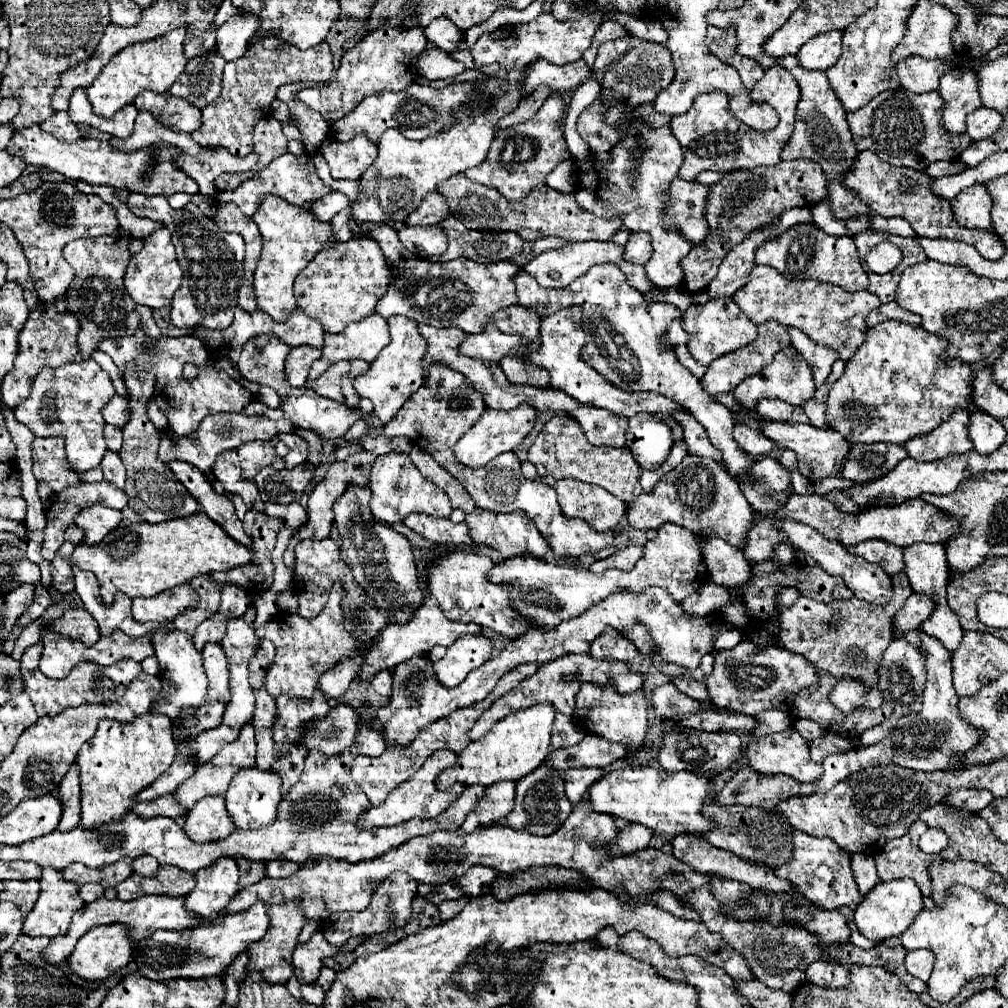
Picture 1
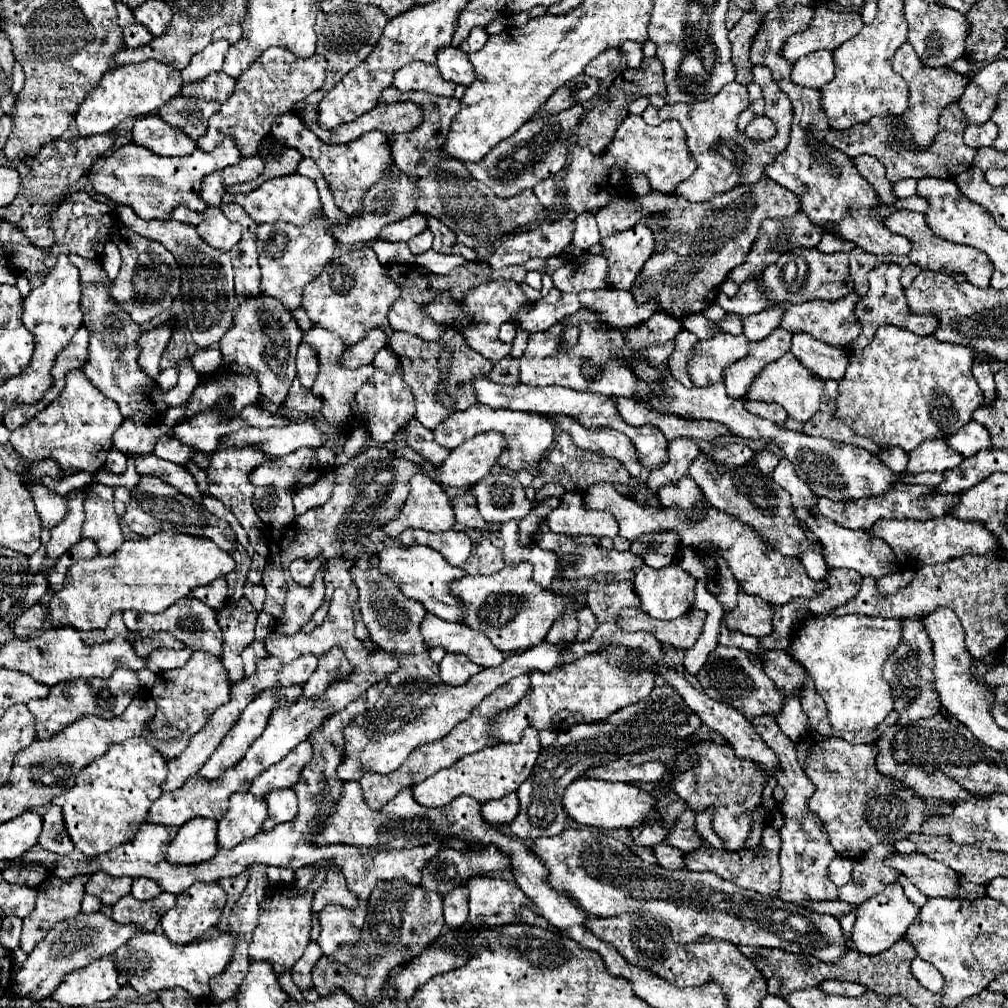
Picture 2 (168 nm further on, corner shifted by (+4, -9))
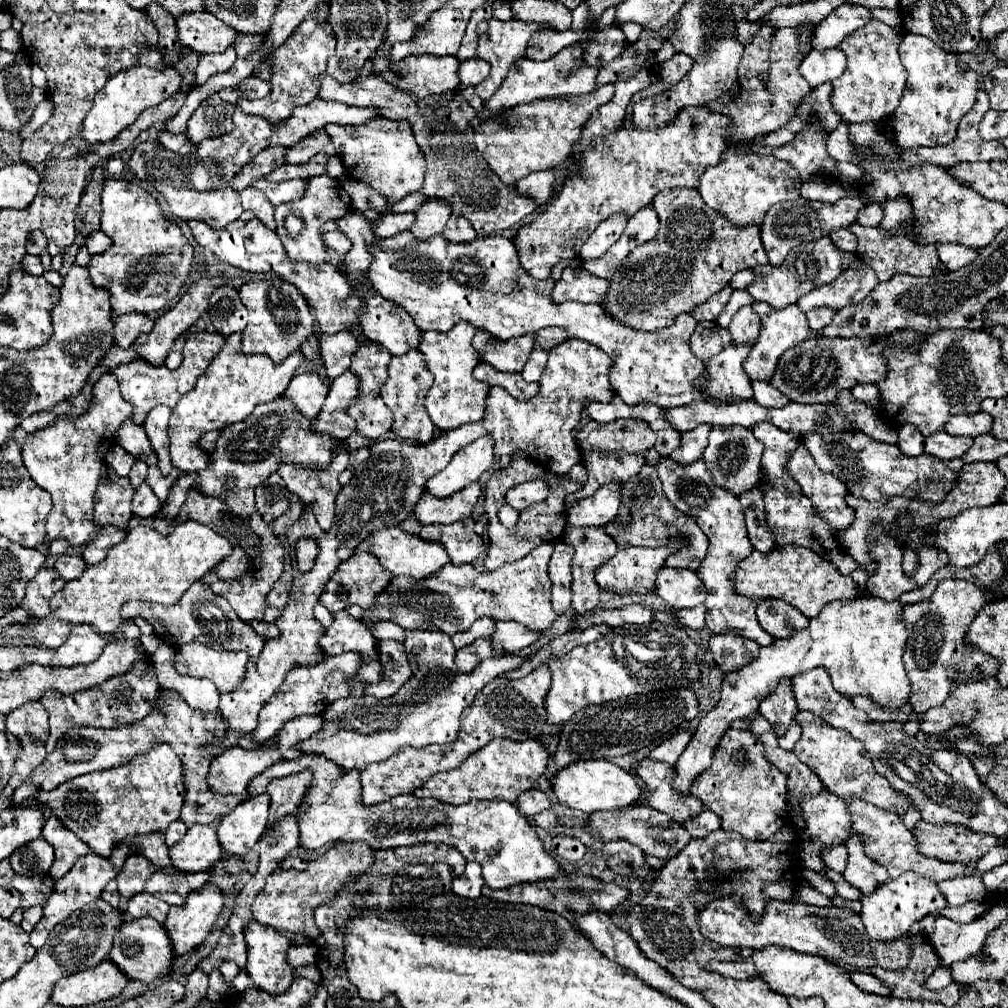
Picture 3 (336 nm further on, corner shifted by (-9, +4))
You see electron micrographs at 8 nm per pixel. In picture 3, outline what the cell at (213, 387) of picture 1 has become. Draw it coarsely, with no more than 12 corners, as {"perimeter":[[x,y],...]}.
{"perimeter":[[318,373],[294,377],[284,399],[302,417],[318,415],[330,385]]}

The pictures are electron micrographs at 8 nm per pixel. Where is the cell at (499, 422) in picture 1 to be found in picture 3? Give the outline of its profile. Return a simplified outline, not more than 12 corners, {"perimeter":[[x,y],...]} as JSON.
{"perimeter":[[492,437],[454,453],[426,481],[434,497],[450,497],[492,467]]}

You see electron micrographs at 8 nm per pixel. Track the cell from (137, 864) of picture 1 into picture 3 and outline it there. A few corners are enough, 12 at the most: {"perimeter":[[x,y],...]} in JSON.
{"perimeter":[[158,871],[146,893],[184,905],[190,885],[180,873]]}

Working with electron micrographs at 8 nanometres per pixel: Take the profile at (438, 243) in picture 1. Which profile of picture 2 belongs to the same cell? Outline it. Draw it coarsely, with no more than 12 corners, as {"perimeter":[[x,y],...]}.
{"perimeter":[[431,230],[407,242],[413,254],[423,254],[433,244]]}

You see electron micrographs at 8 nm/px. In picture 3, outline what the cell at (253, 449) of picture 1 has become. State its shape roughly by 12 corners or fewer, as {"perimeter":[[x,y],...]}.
{"perimeter":[[344,445],[326,469],[280,465],[290,493],[316,513],[322,529],[334,521],[338,475],[348,467]]}

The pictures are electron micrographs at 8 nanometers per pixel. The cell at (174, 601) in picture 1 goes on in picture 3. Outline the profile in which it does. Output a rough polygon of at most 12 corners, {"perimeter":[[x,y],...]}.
{"perimeter":[[202,581],[176,605],[128,601],[174,647],[200,641],[258,657],[264,639]]}

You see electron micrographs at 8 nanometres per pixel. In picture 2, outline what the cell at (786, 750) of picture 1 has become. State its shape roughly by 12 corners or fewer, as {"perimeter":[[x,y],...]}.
{"perimeter":[[773,714],[751,724],[781,758],[783,902],[837,900],[837,856],[809,812],[813,782]]}

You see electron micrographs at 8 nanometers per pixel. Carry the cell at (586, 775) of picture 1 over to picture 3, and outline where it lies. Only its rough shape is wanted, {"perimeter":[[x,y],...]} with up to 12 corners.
{"perimeter":[[694,729],[678,731],[648,757],[676,765]]}

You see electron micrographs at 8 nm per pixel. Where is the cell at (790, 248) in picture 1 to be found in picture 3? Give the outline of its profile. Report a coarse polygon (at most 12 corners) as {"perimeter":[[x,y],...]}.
{"perimeter":[[830,237],[754,269],[748,293],[774,309],[832,283],[855,253]]}

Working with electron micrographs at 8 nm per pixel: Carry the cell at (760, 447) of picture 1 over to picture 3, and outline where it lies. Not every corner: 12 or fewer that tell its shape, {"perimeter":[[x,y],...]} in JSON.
{"perimeter":[[714,427],[704,451],[716,485],[740,495],[764,445],[746,427]]}

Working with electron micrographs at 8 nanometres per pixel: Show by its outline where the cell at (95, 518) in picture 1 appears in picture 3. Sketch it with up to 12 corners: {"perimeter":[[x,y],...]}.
{"perimeter":[[110,467],[94,497],[94,525],[128,529],[132,485]]}

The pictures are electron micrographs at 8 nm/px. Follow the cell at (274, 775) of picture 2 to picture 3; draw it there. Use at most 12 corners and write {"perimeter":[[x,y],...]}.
{"perimeter":[[310,773],[278,777],[272,799],[268,825],[292,813],[306,795]]}

